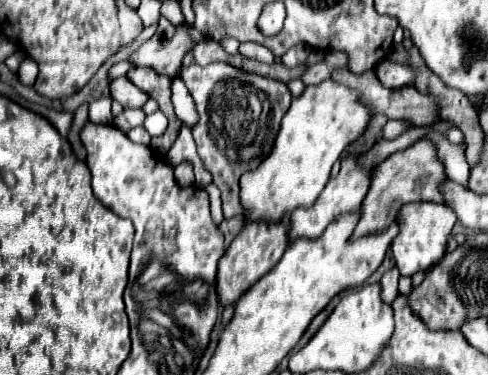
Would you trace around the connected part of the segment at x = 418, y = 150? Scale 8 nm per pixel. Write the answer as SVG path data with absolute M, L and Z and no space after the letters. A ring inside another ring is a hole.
M418 140L410 148L390 154L384 162L380 162L378 166L372 168L370 188L368 188L368 194L366 194L362 206L360 206L360 220L358 220L350 238L356 240L362 236L386 230L396 220L396 214L402 204L424 202L424 200L440 204L442 196L438 192L438 184L444 178L446 178L444 168L436 160L436 148L428 140ZM434 166L440 166L440 168L434 168Z

